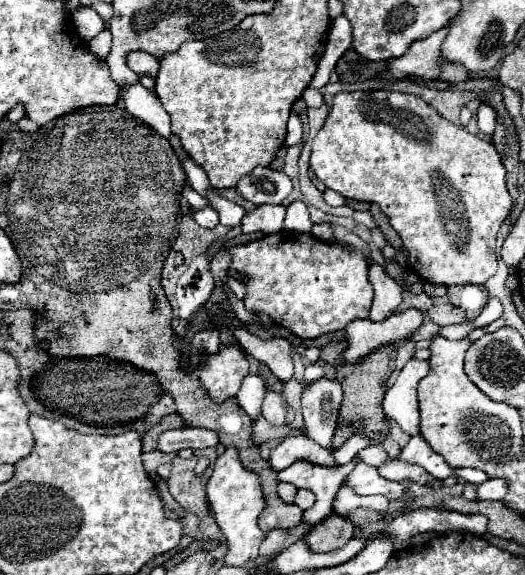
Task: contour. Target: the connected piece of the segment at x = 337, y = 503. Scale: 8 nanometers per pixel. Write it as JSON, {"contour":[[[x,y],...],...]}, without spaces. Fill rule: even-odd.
{"contour":[[[342,487],[337,492],[333,502],[334,512],[339,515],[348,515],[350,511],[354,511],[357,508],[369,508],[377,510],[380,513],[386,513],[388,511],[389,500],[381,496],[381,498],[359,496],[350,487]]]}

